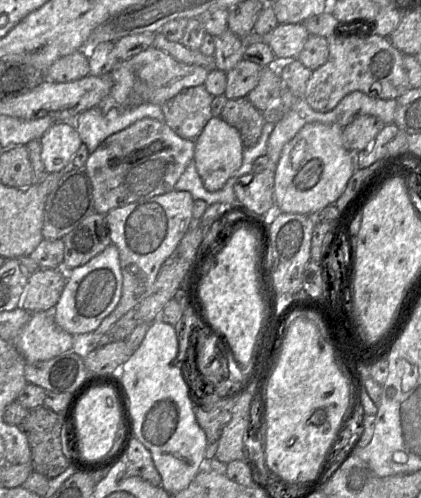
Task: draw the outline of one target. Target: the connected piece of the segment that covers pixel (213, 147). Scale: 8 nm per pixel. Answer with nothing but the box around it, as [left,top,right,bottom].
[193,116,243,192]

